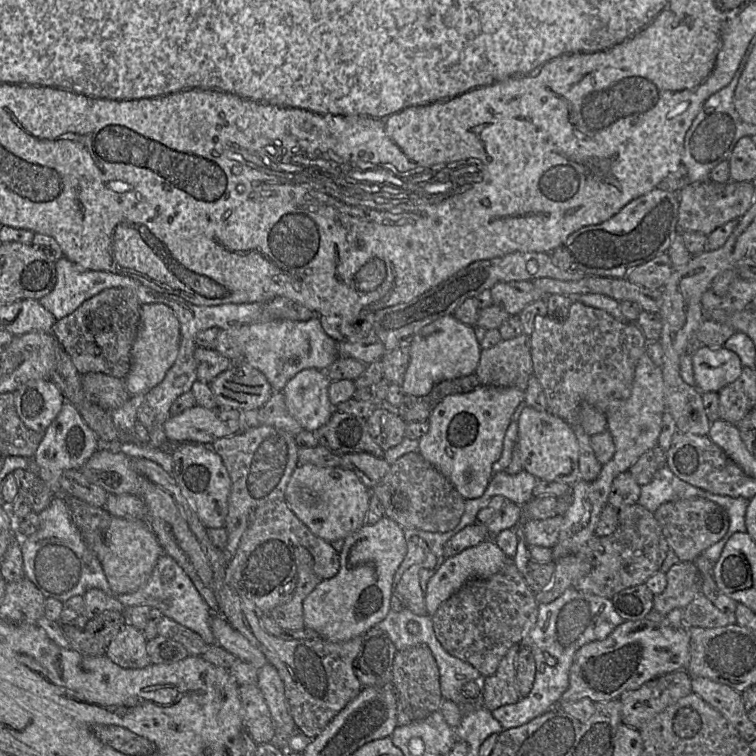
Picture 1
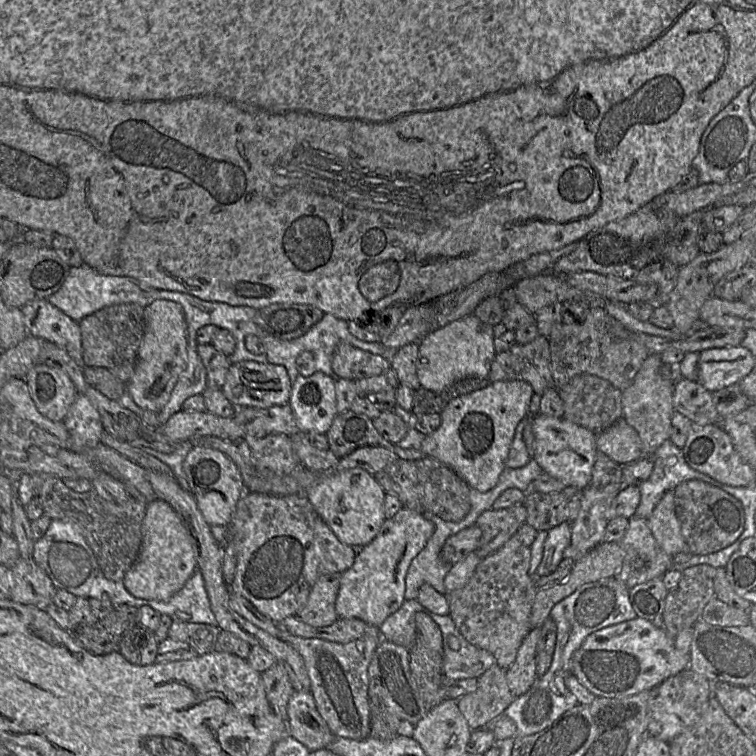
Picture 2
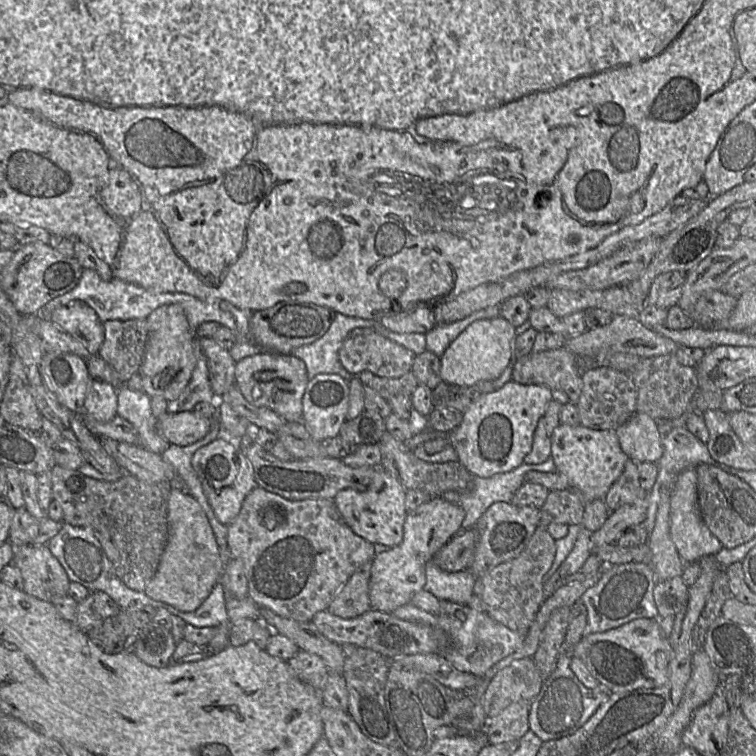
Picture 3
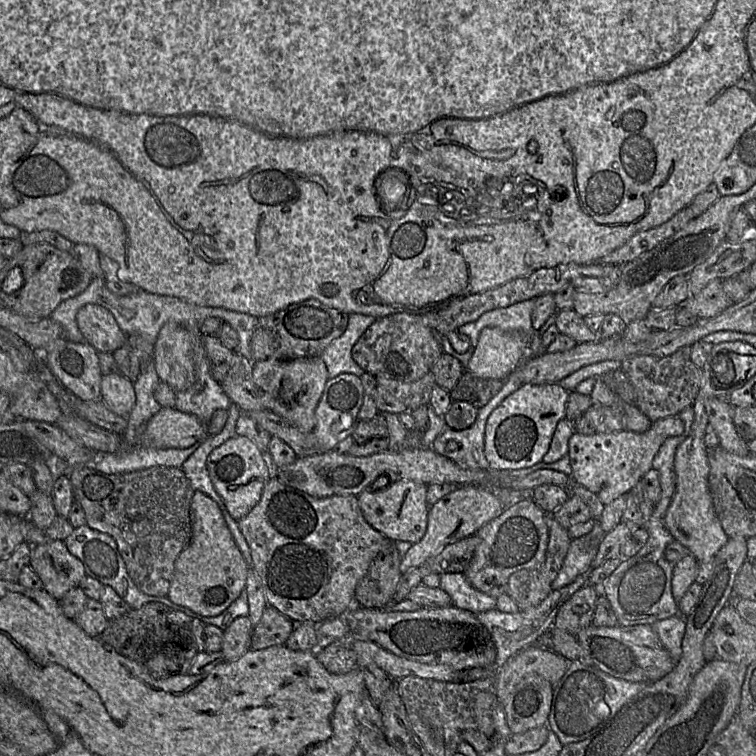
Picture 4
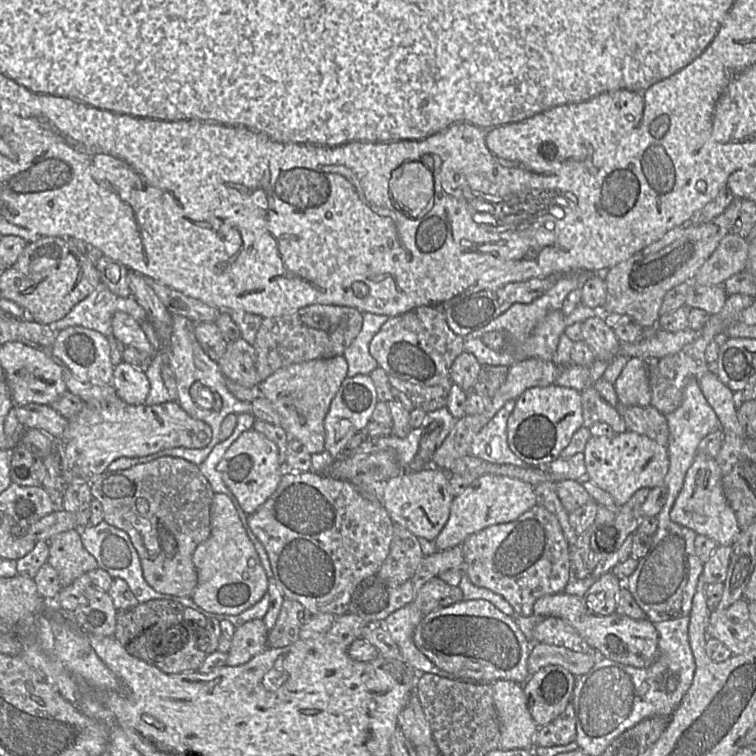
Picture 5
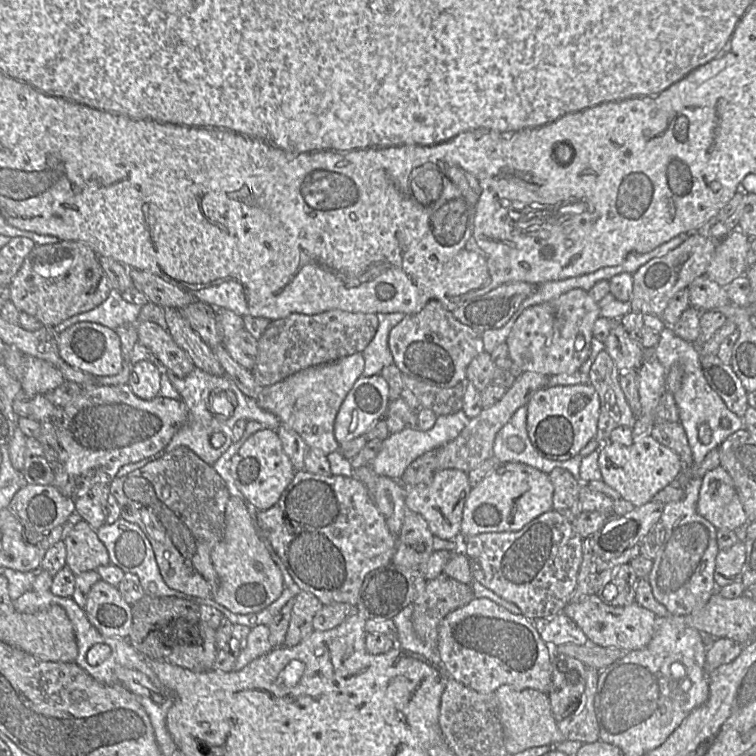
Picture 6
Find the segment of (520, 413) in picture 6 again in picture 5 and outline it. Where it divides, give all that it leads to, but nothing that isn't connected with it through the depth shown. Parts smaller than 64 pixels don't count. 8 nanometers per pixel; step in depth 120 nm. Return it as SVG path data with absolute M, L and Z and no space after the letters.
M515 400L508 401L496 415L477 433L471 444L470 454L495 464L526 466L509 448L507 421Z

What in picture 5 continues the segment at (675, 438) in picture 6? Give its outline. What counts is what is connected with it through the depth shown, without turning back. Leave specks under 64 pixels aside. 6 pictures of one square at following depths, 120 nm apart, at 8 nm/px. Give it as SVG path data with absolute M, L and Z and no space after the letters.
M618 402L616 410L622 416L628 431L647 436L667 447L669 427L666 416L652 406L626 406Z

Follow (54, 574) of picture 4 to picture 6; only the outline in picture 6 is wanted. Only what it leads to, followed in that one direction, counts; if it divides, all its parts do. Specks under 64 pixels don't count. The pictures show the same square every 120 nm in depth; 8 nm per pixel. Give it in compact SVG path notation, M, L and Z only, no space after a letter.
M74 516L62 539L66 546L66 566L77 576L109 564L108 551L86 521Z

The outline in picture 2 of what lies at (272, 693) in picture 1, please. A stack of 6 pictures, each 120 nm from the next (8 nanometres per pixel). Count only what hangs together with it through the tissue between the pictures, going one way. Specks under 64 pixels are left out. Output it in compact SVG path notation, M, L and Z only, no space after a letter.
M295 691L287 704L288 735L310 751L327 749L337 737L317 710L310 691Z

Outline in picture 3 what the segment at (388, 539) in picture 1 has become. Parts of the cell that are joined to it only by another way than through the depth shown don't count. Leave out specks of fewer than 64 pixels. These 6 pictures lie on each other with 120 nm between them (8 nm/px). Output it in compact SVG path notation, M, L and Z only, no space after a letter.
M433 497L406 516L403 539L399 545L377 553L372 559L369 584L371 610L392 613L411 602L412 597L424 588L426 564L460 531L465 510L442 497Z

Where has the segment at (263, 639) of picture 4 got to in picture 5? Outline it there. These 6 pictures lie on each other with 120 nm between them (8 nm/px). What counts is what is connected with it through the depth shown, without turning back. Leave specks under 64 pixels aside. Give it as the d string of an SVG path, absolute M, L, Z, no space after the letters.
M285 599L274 627L268 631L267 647L282 648L299 640L301 627L312 616L299 602Z

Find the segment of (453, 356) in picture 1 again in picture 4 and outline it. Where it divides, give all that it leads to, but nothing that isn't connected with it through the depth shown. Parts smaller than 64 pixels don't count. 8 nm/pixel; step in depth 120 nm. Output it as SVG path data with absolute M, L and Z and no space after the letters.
M484 328L465 371L483 379L504 381L530 356L530 340L517 332Z

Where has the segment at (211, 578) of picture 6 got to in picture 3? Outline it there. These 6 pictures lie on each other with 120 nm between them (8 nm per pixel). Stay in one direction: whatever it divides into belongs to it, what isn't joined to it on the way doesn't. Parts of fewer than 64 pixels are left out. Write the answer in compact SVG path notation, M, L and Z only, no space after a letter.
M56 465L51 471L51 480L52 480L52 495L53 501L57 502L62 511L63 511L63 522L65 524L82 527L86 530L90 530L93 535L101 543L105 554L107 555L109 561L112 564L113 571L115 575L130 589L144 592L147 584L151 581L155 575L157 568L160 563L160 559L164 552L167 540L168 540L168 500L171 494L171 486L168 482L162 482L157 484L150 484L144 481L137 479L132 475L124 475L116 481L103 481L98 480L92 477L88 477L80 472L80 470L71 470L60 467Z

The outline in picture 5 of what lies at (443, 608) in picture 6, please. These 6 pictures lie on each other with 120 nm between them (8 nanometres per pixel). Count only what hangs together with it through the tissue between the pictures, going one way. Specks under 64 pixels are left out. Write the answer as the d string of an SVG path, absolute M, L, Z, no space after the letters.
M435 577L420 588L413 603L422 615L426 616L462 600L463 592L458 586L450 586L439 577Z

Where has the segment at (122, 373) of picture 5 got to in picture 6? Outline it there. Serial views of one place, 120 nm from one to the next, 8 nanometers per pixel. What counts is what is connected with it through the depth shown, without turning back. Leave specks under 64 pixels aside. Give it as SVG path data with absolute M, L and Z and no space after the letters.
M140 361L132 366L127 384L137 397L151 400L160 392L160 371L155 364L149 361Z

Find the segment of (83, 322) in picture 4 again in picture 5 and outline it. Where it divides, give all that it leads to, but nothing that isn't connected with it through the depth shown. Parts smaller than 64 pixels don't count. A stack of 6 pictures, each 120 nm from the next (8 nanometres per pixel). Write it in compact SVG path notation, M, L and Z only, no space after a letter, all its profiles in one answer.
M116 312L114 314L112 335L126 347L134 347L151 357L158 353L148 340L141 324L124 312Z

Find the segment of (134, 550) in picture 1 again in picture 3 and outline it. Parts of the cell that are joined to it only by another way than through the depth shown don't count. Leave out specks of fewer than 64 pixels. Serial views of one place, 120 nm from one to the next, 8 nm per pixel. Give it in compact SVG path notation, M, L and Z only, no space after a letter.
M172 489L168 500L168 540L157 571L144 593L183 612L193 612L210 595L224 566L209 520L199 502L187 492Z

